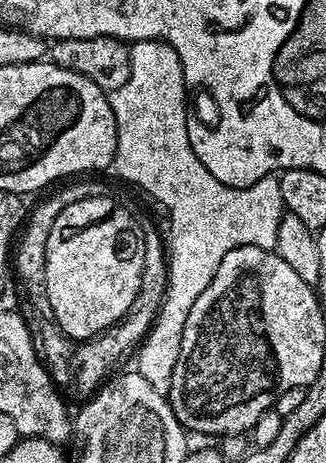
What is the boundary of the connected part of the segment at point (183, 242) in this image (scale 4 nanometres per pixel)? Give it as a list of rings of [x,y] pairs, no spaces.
[[[164,38],[142,39],[136,43],[131,43],[130,48],[131,72],[129,73],[129,81],[125,81],[125,85],[121,85],[121,89],[110,92],[109,95],[113,117],[117,121],[117,149],[115,150],[113,171],[116,171],[125,182],[136,183],[141,190],[148,191],[161,206],[167,207],[168,213],[171,214],[167,292],[163,298],[162,305],[159,306],[159,315],[155,318],[154,325],[151,326],[149,333],[143,338],[143,342],[139,344],[138,352],[133,359],[133,362],[136,363],[134,363],[134,366],[137,368],[139,375],[145,377],[145,381],[149,381],[149,385],[153,385],[153,389],[157,389],[157,393],[166,395],[169,385],[173,381],[173,369],[177,365],[177,357],[181,357],[181,333],[185,333],[185,320],[189,318],[189,309],[193,309],[193,301],[197,301],[197,297],[201,297],[201,293],[205,293],[205,289],[209,289],[209,281],[213,281],[213,273],[217,273],[217,265],[221,265],[221,261],[225,261],[225,253],[229,253],[238,247],[260,247],[266,251],[274,249],[277,245],[277,225],[285,213],[285,208],[283,198],[281,197],[281,185],[279,184],[278,174],[272,173],[261,177],[256,183],[248,187],[230,187],[221,181],[217,181],[217,177],[213,177],[213,173],[209,173],[209,169],[205,169],[205,165],[201,165],[201,161],[197,161],[197,153],[193,153],[193,145],[189,145],[189,129],[187,128],[189,100],[187,98],[187,86],[185,85],[185,73],[181,69],[181,61],[179,60],[177,49],[173,49],[173,45],[169,45]]]

